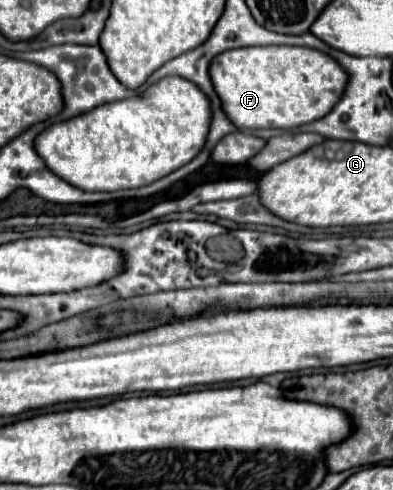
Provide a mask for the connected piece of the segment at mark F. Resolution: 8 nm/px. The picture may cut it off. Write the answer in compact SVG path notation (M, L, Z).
M254 46L222 52L210 66L222 108L238 128L298 128L324 118L342 98L348 74L328 54L300 46Z

